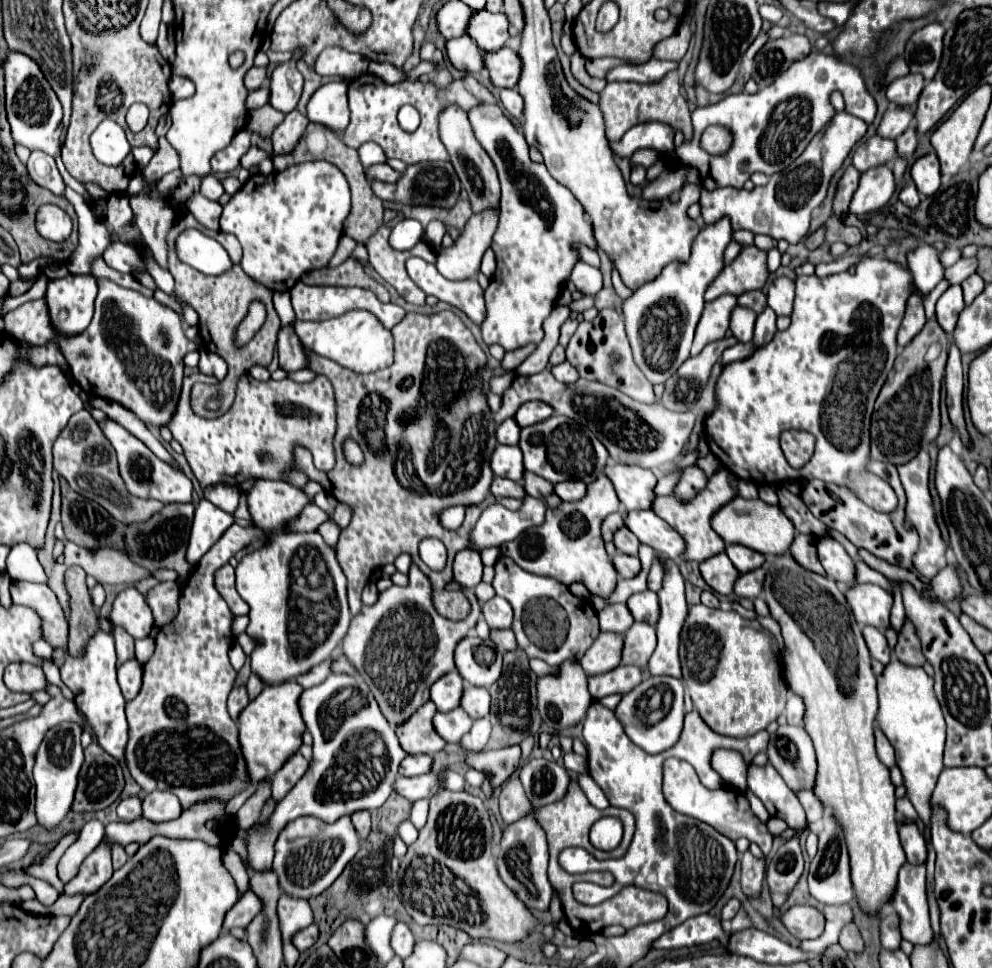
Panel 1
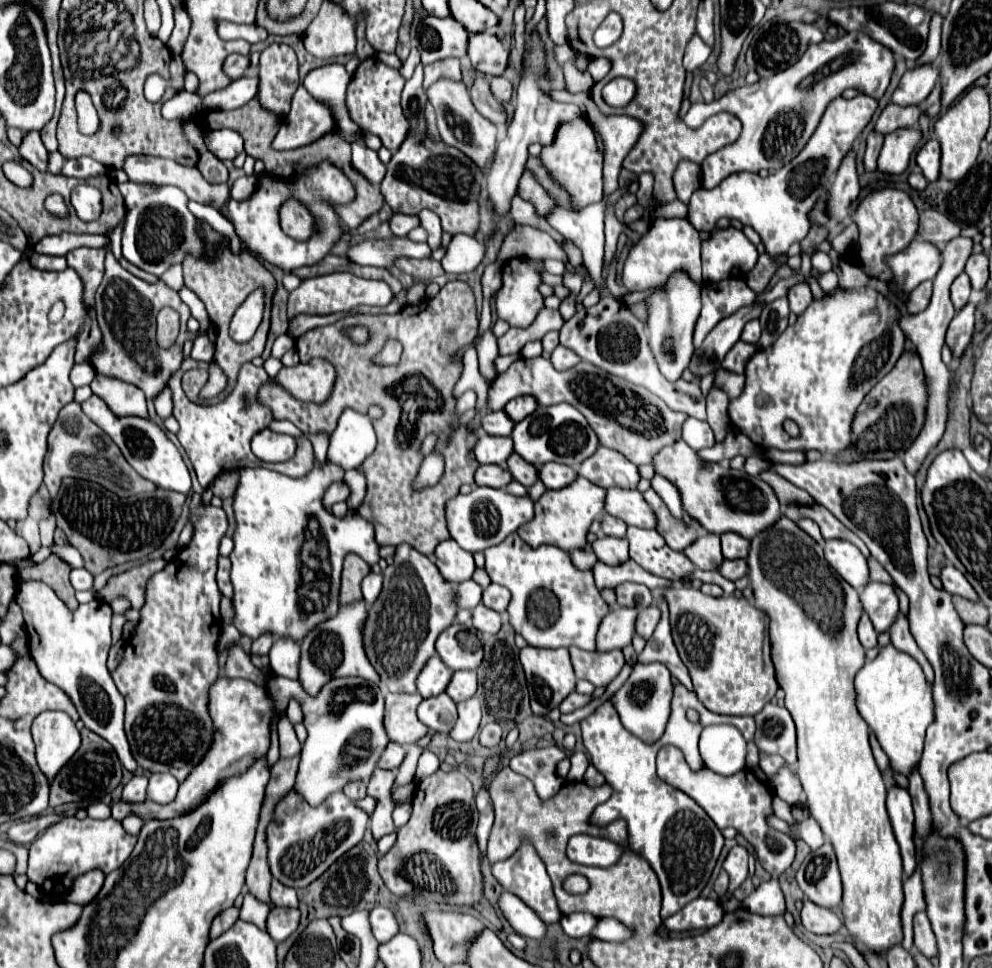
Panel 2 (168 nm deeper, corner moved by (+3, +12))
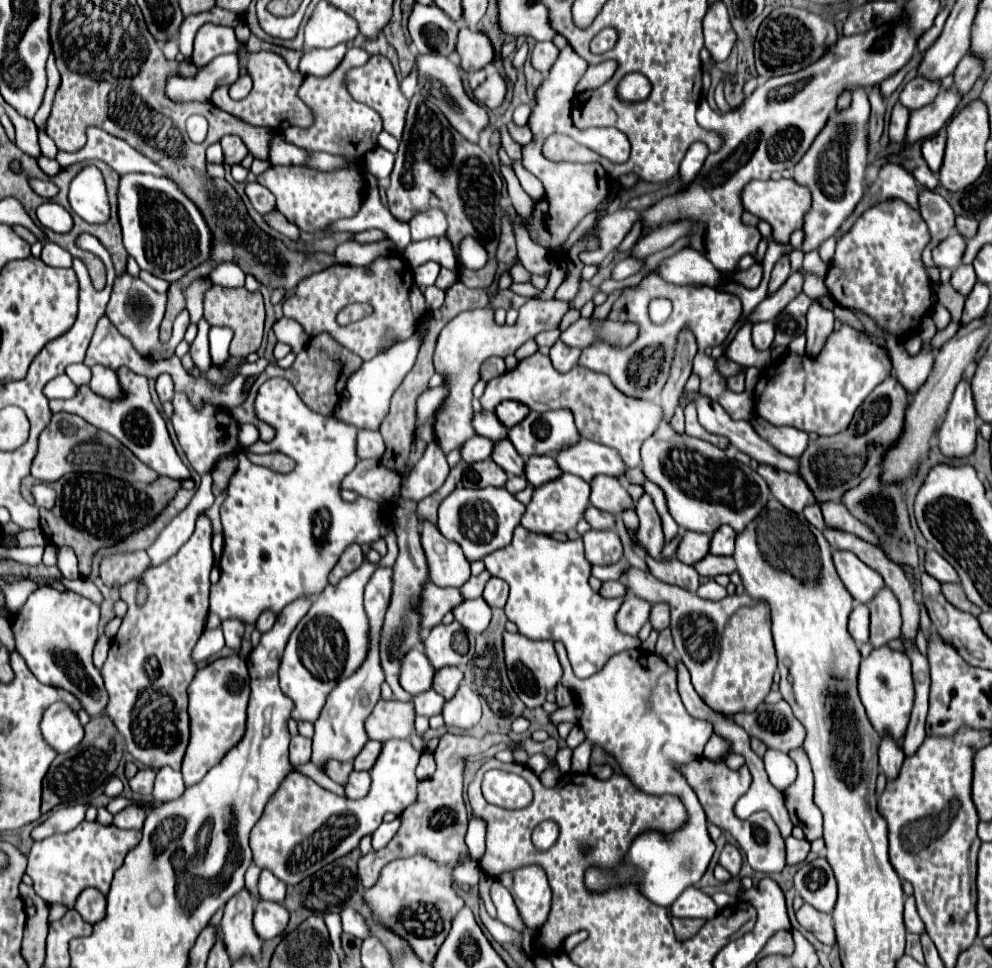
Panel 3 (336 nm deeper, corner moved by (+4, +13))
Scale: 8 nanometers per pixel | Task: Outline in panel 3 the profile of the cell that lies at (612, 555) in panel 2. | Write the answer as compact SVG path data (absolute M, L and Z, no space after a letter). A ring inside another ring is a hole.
M590 529L584 533L584 555L592 565L612 565L622 557L622 543L614 531Z

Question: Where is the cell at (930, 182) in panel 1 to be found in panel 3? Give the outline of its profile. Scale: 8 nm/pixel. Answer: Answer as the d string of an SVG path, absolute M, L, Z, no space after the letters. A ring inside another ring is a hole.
M938 133L934 137L928 137L924 143L922 143L922 155L928 163L928 167L938 173L940 165L942 165L942 157L944 157L944 147L946 147L946 137L944 133Z

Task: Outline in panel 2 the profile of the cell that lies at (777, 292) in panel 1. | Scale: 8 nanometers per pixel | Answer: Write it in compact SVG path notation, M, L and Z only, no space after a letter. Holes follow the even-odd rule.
M799 282L795 286L791 286L787 290L787 300L789 300L789 308L793 314L801 314L805 310L805 304L809 304L813 300L813 294L809 290L807 284Z

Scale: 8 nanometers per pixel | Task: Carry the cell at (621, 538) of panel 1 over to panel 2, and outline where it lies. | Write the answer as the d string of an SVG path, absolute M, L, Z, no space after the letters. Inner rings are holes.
M605 514L605 516L601 518L601 528L603 528L605 536L625 538L625 528L627 528L627 524L625 524L623 520L615 518L615 516L609 516L609 514Z

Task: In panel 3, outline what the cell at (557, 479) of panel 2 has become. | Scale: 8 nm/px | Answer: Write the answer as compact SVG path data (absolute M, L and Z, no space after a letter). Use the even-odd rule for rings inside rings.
M530 457L524 463L524 477L528 479L530 485L540 487L546 481L552 481L560 475L560 469L556 467L556 461L552 457Z

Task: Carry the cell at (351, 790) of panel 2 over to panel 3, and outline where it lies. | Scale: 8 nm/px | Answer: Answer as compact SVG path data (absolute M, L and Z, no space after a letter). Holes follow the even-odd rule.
M330 759L328 763L324 763L324 773L332 779L332 781L336 781L336 783L346 783L346 779L348 779L348 773L352 771L352 763L340 763L340 761L336 761L336 759Z

